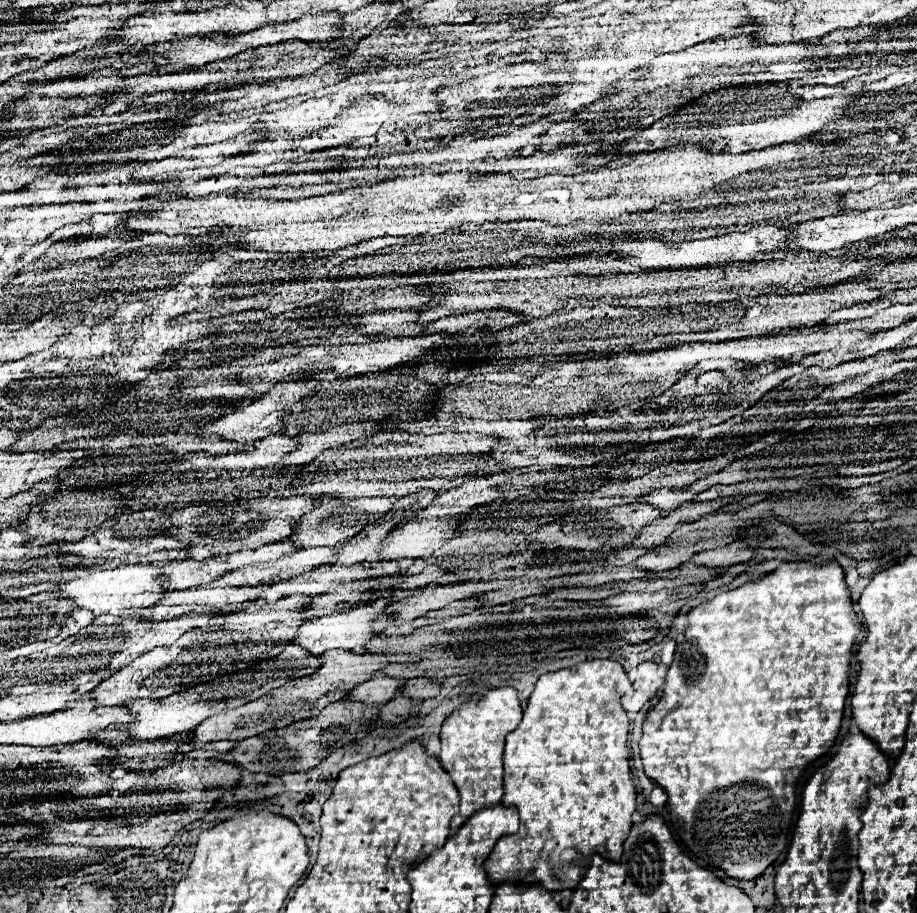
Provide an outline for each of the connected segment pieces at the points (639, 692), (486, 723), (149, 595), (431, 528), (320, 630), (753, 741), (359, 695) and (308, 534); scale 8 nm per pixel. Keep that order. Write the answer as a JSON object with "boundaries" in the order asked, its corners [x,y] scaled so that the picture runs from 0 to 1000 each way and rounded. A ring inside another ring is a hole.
{"boundaries":[[[[709,724],[690,732],[685,740],[690,748],[690,757],[688,762],[678,763],[678,774],[684,780],[696,780],[723,752],[724,745],[718,740],[718,729],[712,729]]],[[[556,751],[530,754],[528,760],[523,760],[519,767],[508,767],[484,789],[480,800],[480,811],[482,811],[480,835],[484,837],[484,843],[491,848],[493,857],[502,867],[502,892],[491,900],[493,913],[519,887],[547,876],[550,808],[567,793],[567,789],[569,789],[569,773],[565,767],[565,758]]],[[[131,620],[124,624],[98,624],[92,631],[63,640],[59,644],[68,659],[81,662],[85,666],[96,666],[105,670],[105,675],[111,673],[131,675],[133,666],[168,664],[177,655],[179,646],[181,642],[177,642],[177,627],[170,620]]],[[[473,567],[436,574],[414,594],[412,609],[414,613],[436,613],[471,607],[493,589],[499,572],[497,567]]],[[[401,662],[401,664],[386,664],[377,670],[364,670],[351,677],[340,677],[340,679],[332,679],[325,686],[325,694],[318,701],[321,705],[325,705],[327,710],[340,714],[340,719],[349,719],[358,712],[364,710],[373,710],[373,712],[395,712],[397,705],[410,697],[410,692],[406,690],[403,681],[410,677],[410,673],[414,673],[417,666],[412,666],[410,662]]],[[[912,613],[901,618],[885,618],[885,616],[853,616],[844,627],[833,629],[827,635],[816,635],[803,646],[790,646],[776,657],[755,666],[750,673],[750,686],[746,690],[746,701],[737,708],[735,725],[728,732],[726,749],[722,765],[713,775],[707,778],[704,789],[700,793],[700,808],[698,808],[698,830],[702,837],[702,846],[711,852],[718,861],[722,861],[728,870],[728,887],[731,887],[731,903],[737,916],[748,924],[748,929],[766,940],[772,949],[792,953],[794,959],[807,964],[820,964],[829,959],[840,946],[846,944],[851,933],[859,924],[859,913],[864,907],[864,896],[868,889],[868,857],[875,843],[890,832],[892,828],[901,826],[909,815],[918,782],[920,769],[925,762],[927,740],[931,736],[933,714],[931,708],[938,694],[938,681],[929,666],[927,646],[920,635],[920,624]]],[[[408,740],[406,745],[399,745],[399,749],[390,751],[384,756],[379,767],[395,767],[401,771],[419,771],[425,765],[432,762],[434,754],[438,754],[438,745],[434,743],[423,743],[423,740]]],[[[356,545],[351,548],[349,554],[345,554],[342,559],[334,561],[327,567],[327,572],[321,576],[321,583],[314,587],[314,594],[318,594],[321,598],[329,598],[329,600],[364,598],[364,596],[379,591],[388,583],[393,583],[399,574],[403,574],[406,570],[410,570],[417,561],[423,561],[425,556],[427,556],[427,550],[423,545],[375,545],[375,548]]]]}

